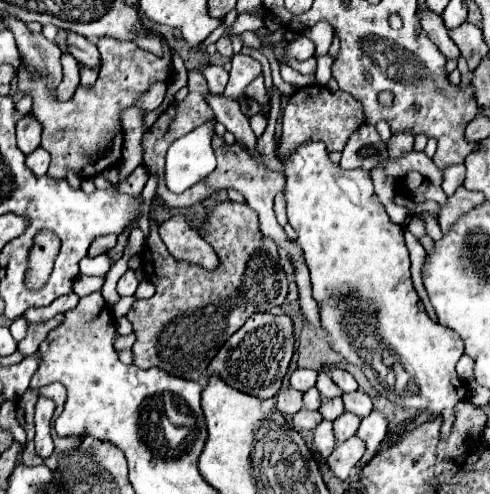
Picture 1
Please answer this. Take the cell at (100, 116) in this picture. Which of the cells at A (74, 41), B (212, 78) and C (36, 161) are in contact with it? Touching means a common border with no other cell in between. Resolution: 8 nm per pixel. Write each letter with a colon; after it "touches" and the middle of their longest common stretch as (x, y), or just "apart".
A: touches (99, 53)
B: apart
C: touches (49, 155)

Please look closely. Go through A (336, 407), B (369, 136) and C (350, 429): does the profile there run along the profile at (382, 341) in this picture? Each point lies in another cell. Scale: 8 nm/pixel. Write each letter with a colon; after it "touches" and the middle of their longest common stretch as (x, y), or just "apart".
A: apart
B: touches (352, 168)
C: apart

